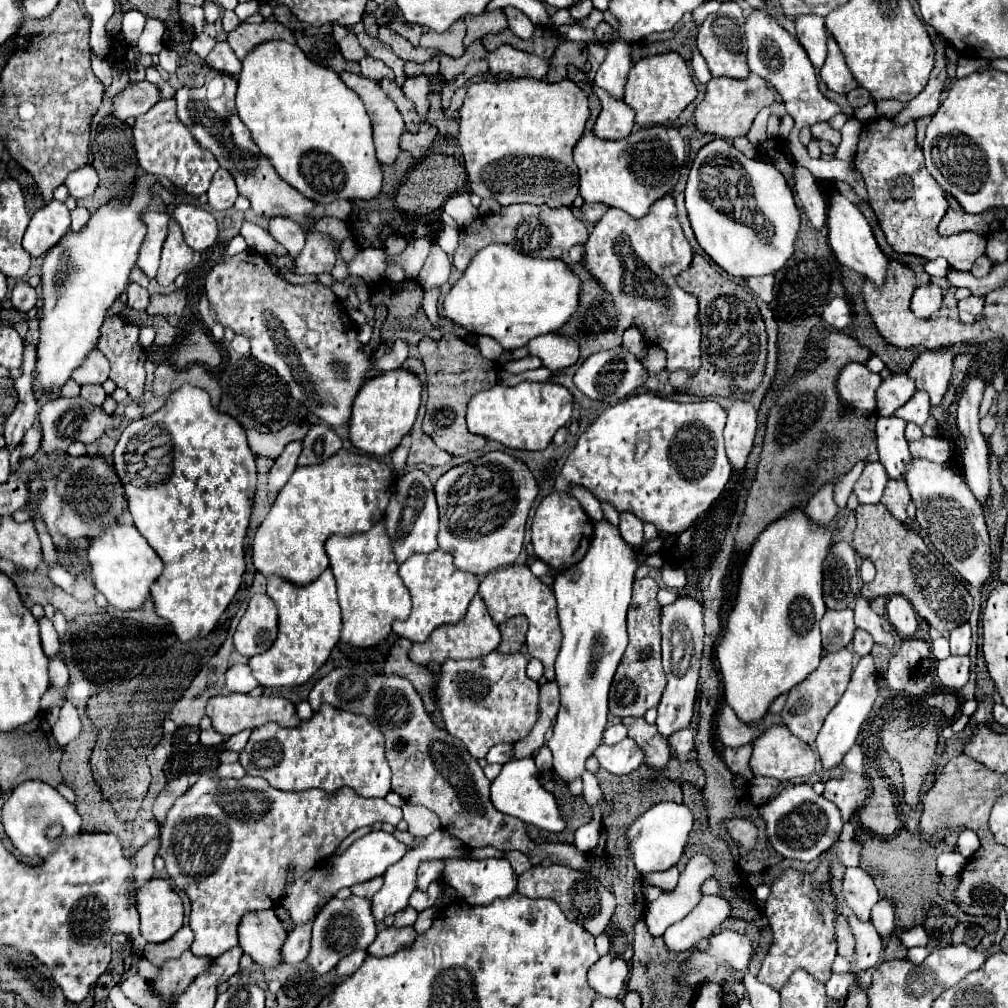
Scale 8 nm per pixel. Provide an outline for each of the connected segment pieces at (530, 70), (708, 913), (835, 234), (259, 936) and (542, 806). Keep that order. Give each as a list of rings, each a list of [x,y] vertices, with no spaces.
[[[500,46],[498,50],[488,54],[488,64],[490,64],[490,72],[492,74],[500,74],[500,72],[508,72],[512,76],[528,76],[534,80],[542,80],[548,72],[548,62],[516,50],[512,46]]]
[[[704,896],[696,908],[680,922],[672,924],[664,932],[666,948],[672,952],[686,952],[694,948],[698,940],[708,938],[730,916],[730,904],[720,904],[718,896]]]
[[[832,194],[830,198],[830,208],[828,208],[828,240],[830,240],[830,248],[834,252],[834,256],[838,258],[838,262],[858,274],[862,274],[864,278],[872,280],[876,286],[884,284],[886,278],[886,268],[888,268],[888,258],[882,254],[882,250],[878,248],[872,228],[868,224],[868,220],[864,218],[864,214],[850,202],[846,200],[842,194]]]
[[[274,910],[248,912],[240,918],[238,944],[244,954],[252,956],[262,968],[280,964],[280,946],[286,940],[286,930]]]
[[[532,758],[512,760],[502,766],[502,772],[492,782],[492,804],[502,814],[520,818],[526,824],[534,824],[534,826],[550,830],[550,832],[560,832],[566,826],[566,822],[558,810],[558,802],[556,802],[554,794],[544,790],[536,778],[536,764]]]

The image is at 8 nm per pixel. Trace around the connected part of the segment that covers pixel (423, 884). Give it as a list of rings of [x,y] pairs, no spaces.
[[[428,860],[422,862],[422,866],[418,868],[418,876],[416,876],[416,890],[426,890],[432,882],[442,878],[442,870],[444,870],[444,862],[442,860]]]

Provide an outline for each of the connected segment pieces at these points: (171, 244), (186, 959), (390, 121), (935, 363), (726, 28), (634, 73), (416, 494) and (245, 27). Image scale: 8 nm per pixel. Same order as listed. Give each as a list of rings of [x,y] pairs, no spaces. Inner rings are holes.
[[[170,218],[168,236],[162,248],[162,260],[156,274],[156,282],[160,286],[168,286],[170,282],[176,280],[180,272],[184,272],[184,266],[188,266],[190,260],[192,260],[192,250],[184,242],[180,226],[174,222],[174,218]]]
[[[184,952],[180,958],[164,962],[158,978],[150,982],[150,986],[160,998],[168,1002],[176,1000],[200,972],[210,968],[210,964],[210,958],[198,958],[192,952]]]
[[[344,72],[340,74],[342,82],[354,90],[364,106],[366,112],[372,120],[374,128],[374,144],[376,144],[376,156],[380,164],[392,164],[398,158],[400,152],[400,136],[406,132],[402,114],[398,112],[396,104],[384,94],[378,82],[364,78],[360,74]]]
[[[946,348],[924,352],[916,358],[912,368],[908,370],[910,378],[916,382],[916,390],[924,390],[930,394],[932,406],[940,406],[952,374],[952,358],[954,354]]]
[[[724,2],[718,12],[710,14],[698,30],[698,50],[702,52],[712,76],[728,76],[736,80],[748,78],[746,42],[744,42],[744,14],[738,2]]]
[[[678,52],[646,56],[640,62],[636,62],[628,74],[624,102],[636,112],[636,122],[640,126],[668,124],[668,122],[672,124],[694,98],[696,98],[696,84],[692,82],[686,60]]]
[[[418,468],[410,470],[396,482],[396,492],[386,508],[384,526],[386,526],[386,534],[390,536],[392,550],[394,550],[398,564],[408,560],[412,554],[418,554],[418,552],[428,554],[438,548],[438,544],[436,544],[438,506],[436,506],[434,486],[432,486],[430,478],[426,476],[426,472],[422,472]]]
[[[264,20],[262,24],[242,22],[236,30],[232,30],[228,34],[228,44],[232,46],[232,50],[236,52],[236,56],[240,60],[244,60],[244,56],[252,48],[256,48],[256,44],[262,44],[262,42],[268,42],[268,40],[294,42],[294,36],[286,26],[282,26],[280,22],[270,22],[270,20]]]

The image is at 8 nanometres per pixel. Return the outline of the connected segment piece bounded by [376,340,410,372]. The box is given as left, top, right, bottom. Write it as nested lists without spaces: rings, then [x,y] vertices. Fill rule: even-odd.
[[[396,340],[390,348],[390,352],[386,352],[378,362],[376,362],[376,368],[388,372],[388,370],[396,370],[404,364],[404,360],[408,358],[408,342],[404,340]]]

